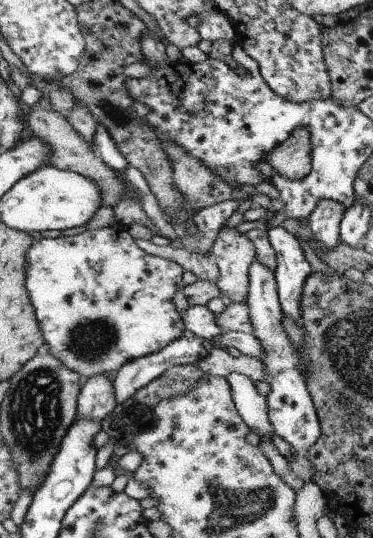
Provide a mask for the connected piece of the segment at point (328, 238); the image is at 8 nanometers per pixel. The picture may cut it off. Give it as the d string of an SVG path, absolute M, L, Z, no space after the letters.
M320 199L307 219L312 234L326 248L335 247L340 239L340 223L344 205L332 199Z

